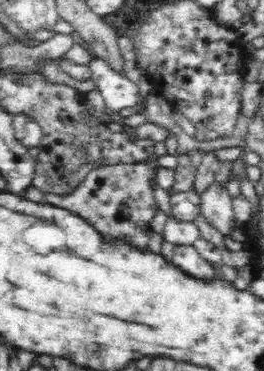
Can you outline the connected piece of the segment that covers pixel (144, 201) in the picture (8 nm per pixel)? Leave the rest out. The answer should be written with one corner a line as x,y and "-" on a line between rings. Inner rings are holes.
155,159
101,165
87,173
71,195
46,194
45,202
83,218
104,243
108,243
108,245
125,243
139,252
145,252
148,251
149,241
153,235
151,223
153,223
157,211
160,211
159,205
155,201
159,168
161,168
159,161
155,161

